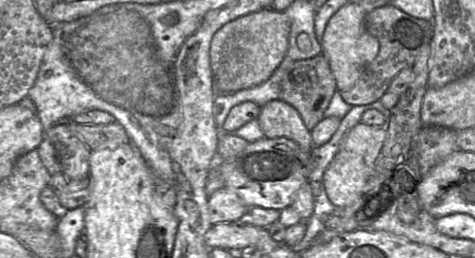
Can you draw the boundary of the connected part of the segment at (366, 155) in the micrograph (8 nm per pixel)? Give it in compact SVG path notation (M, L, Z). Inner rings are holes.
M359 122L342 140L339 150L324 172L323 184L331 203L342 208L355 202L364 191L372 174L375 162L387 138L385 127L376 127Z

